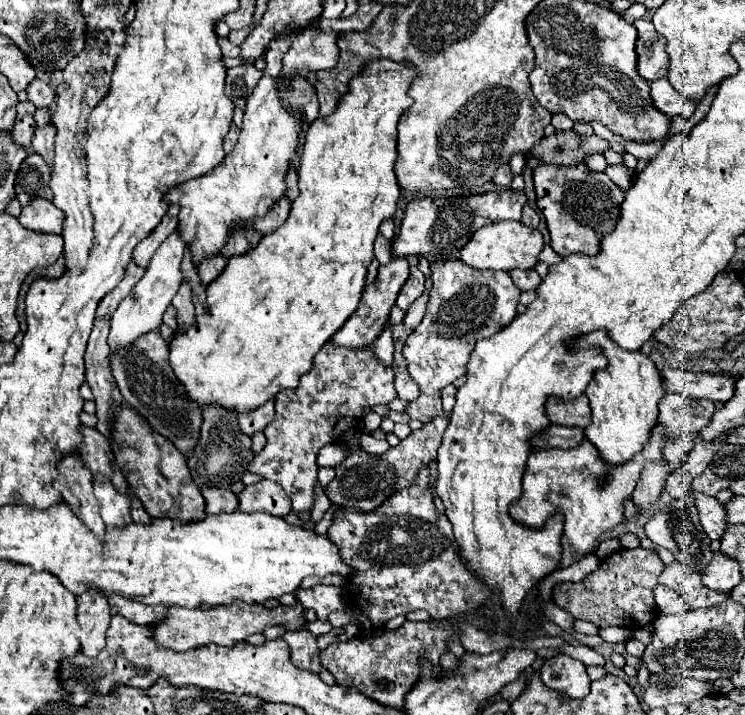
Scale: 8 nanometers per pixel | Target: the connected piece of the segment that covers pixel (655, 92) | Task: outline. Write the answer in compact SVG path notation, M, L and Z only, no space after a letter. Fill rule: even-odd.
M660 78L650 84L650 96L652 96L652 104L656 106L656 110L664 112L672 120L674 118L688 120L696 110L696 106L692 102L688 104L688 100L680 96L680 92L676 92L666 78Z

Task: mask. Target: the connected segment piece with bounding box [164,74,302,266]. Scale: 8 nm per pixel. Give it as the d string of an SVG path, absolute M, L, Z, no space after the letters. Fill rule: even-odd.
M262 74L252 96L248 98L244 124L234 150L226 154L226 158L212 172L178 184L166 192L164 200L180 206L180 236L188 244L196 266L204 258L216 256L224 248L232 226L254 216L264 216L264 212L268 212L268 208L280 196L284 196L284 176L288 170L288 160L292 160L298 146L302 114L284 108L278 86L292 78L294 74L280 74L276 78Z

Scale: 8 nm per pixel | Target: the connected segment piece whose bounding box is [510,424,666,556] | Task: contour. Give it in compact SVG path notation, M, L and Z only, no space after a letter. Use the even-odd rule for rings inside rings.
M658 424L652 430L650 442L644 446L644 450L636 454L630 462L616 468L604 464L588 440L573 449L536 449L530 454L526 464L522 498L510 506L510 514L514 520L526 526L542 526L552 514L564 514L564 534L568 536L574 550L586 556L596 550L596 540L602 532L614 528L624 520L624 500L630 498L630 494L634 492L644 464L652 460L662 460L660 450L664 442L666 432Z

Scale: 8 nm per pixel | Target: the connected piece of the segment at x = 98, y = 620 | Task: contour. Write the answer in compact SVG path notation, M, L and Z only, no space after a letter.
M90 588L90 592L84 592L78 600L78 626L82 630L80 642L82 642L82 654L88 658L98 656L98 652L106 644L106 630L110 624L110 608L108 600L102 592L96 588Z

